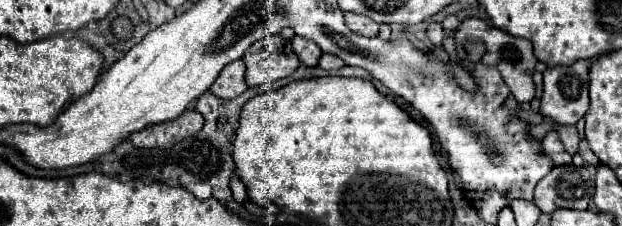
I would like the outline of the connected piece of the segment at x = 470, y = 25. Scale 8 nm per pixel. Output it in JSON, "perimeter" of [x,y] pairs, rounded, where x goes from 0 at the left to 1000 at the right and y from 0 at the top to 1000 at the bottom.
{"perimeter":[[[749,75],[740,119],[727,146],[727,173],[733,181],[733,199],[743,199],[743,181],[775,181],[781,208],[781,235],[775,243],[775,288],[785,296],[797,296],[810,350],[810,367],[820,385],[823,420],[833,438],[833,456],[846,456],[859,438],[859,358],[855,358],[855,323],[859,323],[859,288],[862,288],[862,252],[855,235],[855,190],[826,155],[817,155],[791,111],[785,111],[781,93],[768,84],[768,75]]]}

